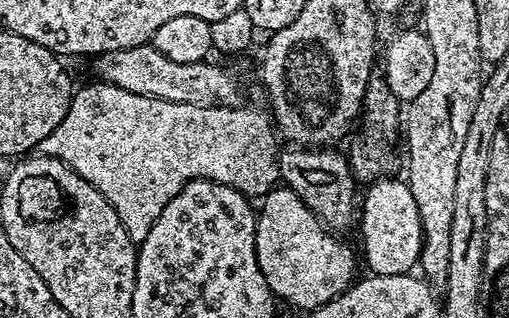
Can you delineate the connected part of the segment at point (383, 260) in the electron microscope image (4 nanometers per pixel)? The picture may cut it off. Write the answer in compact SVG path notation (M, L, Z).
M382 177L372 181L363 204L359 206L361 242L368 268L376 276L408 275L420 261L422 248L422 223L414 195L406 181Z

